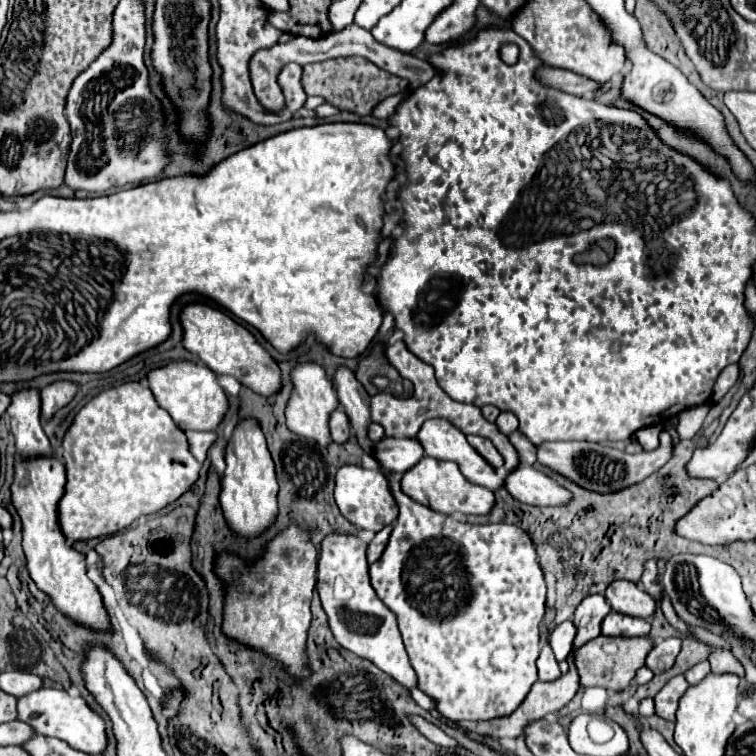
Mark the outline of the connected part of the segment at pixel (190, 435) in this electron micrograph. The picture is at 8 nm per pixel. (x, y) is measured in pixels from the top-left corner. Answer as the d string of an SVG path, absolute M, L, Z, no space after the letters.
M185 431L187 435L187 441L189 441L189 447L191 447L191 455L203 463L205 461L205 455L209 451L209 447L213 445L215 441L215 433L201 433L201 431Z

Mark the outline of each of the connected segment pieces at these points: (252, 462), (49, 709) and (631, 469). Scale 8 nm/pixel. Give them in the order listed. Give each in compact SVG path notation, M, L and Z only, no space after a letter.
M253 417L239 421L225 447L225 471L221 477L221 495L219 495L229 527L245 537L251 537L269 527L277 511L277 499L275 499L277 489L279 487L275 479L275 465L267 451L259 423Z
M41 687L33 693L21 695L17 699L17 719L31 725L31 729L39 735L47 737L57 737L69 743L69 747L79 749L87 755L101 753L107 745L107 735L105 735L105 723L103 719L93 713L83 697L71 697L63 689L47 689Z
M663 431L661 445L653 451L643 451L637 455L629 455L625 451L613 449L609 445L587 443L587 441L565 441L565 443L543 443L537 447L537 461L555 473L567 477L569 481L577 483L583 489L595 493L617 493L625 487L641 483L655 471L659 471L671 457L673 457L673 437Z

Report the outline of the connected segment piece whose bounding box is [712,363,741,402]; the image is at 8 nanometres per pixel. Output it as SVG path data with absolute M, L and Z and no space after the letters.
M738 363L728 365L720 373L714 388L713 388L713 400L715 402L719 401L724 394L734 385L738 377L741 374L741 369Z

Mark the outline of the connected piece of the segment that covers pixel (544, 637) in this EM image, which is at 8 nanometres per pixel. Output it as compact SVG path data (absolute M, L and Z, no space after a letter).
M547 601L547 613L543 619L543 627L541 627L541 655L537 659L537 669L539 669L539 681L553 681L557 677L561 677L557 659L551 651L549 645L549 633L551 633L551 625L555 619L555 609L553 609L553 601Z

